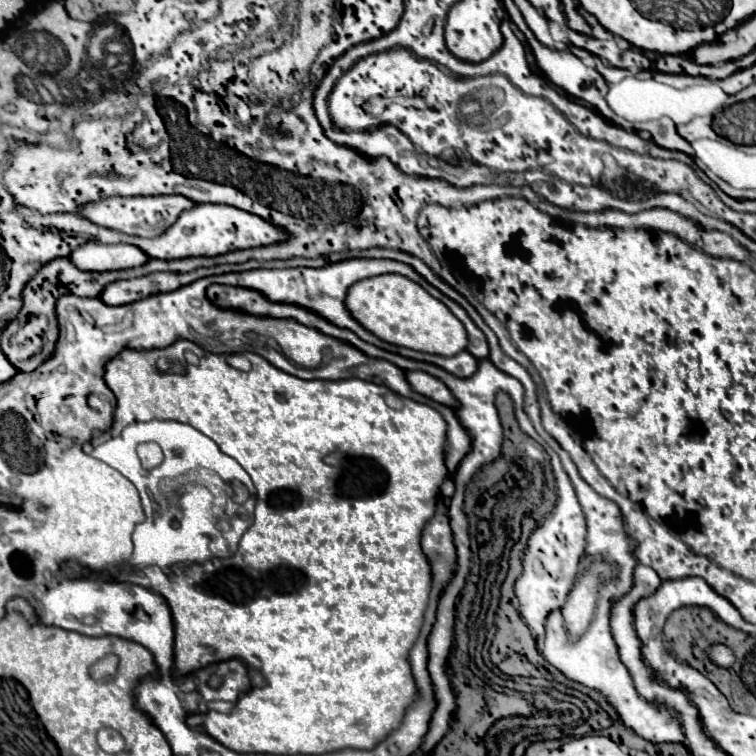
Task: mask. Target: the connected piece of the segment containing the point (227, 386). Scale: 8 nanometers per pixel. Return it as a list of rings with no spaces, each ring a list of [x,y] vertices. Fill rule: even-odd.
[[[178,339],[166,349],[150,349],[150,351],[134,351],[124,349],[120,355],[116,355],[106,365],[106,385],[112,389],[112,393],[118,399],[118,407],[114,413],[114,425],[110,429],[110,435],[116,437],[124,427],[134,422],[148,422],[154,419],[162,421],[180,421],[196,427],[204,435],[208,435],[212,441],[218,443],[218,447],[234,457],[244,471],[252,477],[258,493],[256,493],[256,511],[254,511],[254,523],[248,527],[248,531],[240,539],[240,549],[230,559],[210,559],[208,563],[192,563],[174,569],[174,573],[166,575],[156,565],[142,569],[142,577],[130,577],[130,581],[148,587],[156,593],[160,593],[164,599],[168,599],[168,605],[174,615],[174,633],[176,633],[176,661],[174,661],[174,677],[184,677],[186,671],[204,667],[208,663],[226,661],[226,659],[242,659],[252,671],[260,671],[268,687],[252,689],[244,693],[234,711],[230,715],[222,715],[216,711],[208,711],[206,715],[194,715],[188,719],[190,725],[204,725],[206,733],[226,745],[232,751],[238,753],[274,753],[274,755],[322,755],[330,751],[340,749],[374,749],[380,741],[384,741],[392,731],[398,729],[402,723],[402,717],[406,709],[418,699],[418,687],[412,677],[412,667],[408,661],[408,651],[412,649],[414,641],[418,639],[424,611],[428,605],[428,595],[432,589],[432,569],[430,561],[422,551],[420,537],[424,525],[434,517],[440,485],[448,475],[446,469],[446,421],[442,415],[432,409],[426,403],[418,403],[414,399],[407,399],[384,387],[362,379],[342,379],[342,381],[322,381],[322,379],[298,379],[294,375],[288,375],[268,363],[264,357],[250,353],[250,371],[238,371],[230,367],[226,361],[226,355],[216,355],[206,351],[204,347]],[[192,351],[198,355],[198,365],[184,363],[184,373],[162,373],[156,369],[158,359],[172,359],[172,361],[184,361],[184,353]],[[332,451],[344,451],[348,459],[342,467],[332,467],[324,463],[322,457],[326,457]],[[302,583],[338,583],[338,585],[302,585]]]

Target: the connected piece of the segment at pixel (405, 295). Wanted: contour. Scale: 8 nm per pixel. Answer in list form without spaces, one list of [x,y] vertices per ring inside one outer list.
[[[398,273],[376,275],[354,283],[348,289],[346,307],[362,327],[392,345],[424,353],[438,353],[444,357],[460,353],[468,345],[466,329],[452,315],[452,311],[442,301],[434,299],[418,283]]]

